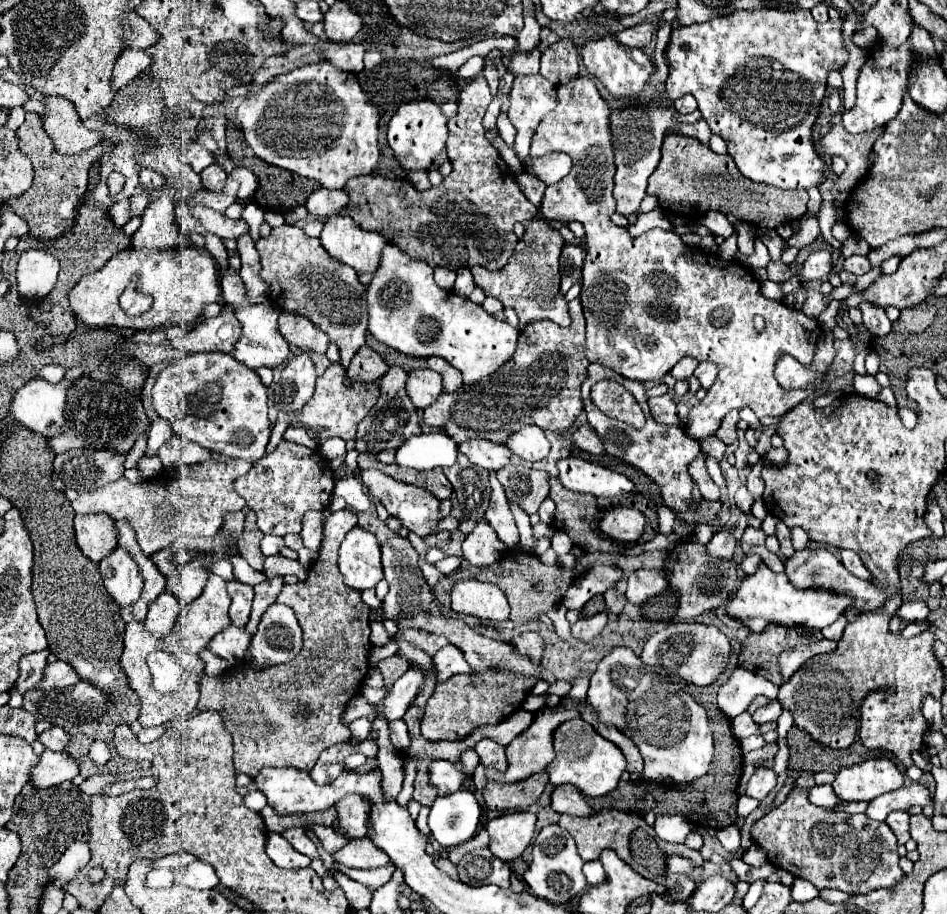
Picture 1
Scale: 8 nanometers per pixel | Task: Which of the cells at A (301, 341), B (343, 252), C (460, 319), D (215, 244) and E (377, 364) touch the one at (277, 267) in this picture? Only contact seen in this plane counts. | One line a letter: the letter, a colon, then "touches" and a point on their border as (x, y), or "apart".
A: touches (310, 321)
B: touches (336, 258)
C: touches (367, 310)
D: apart
E: touches (354, 355)

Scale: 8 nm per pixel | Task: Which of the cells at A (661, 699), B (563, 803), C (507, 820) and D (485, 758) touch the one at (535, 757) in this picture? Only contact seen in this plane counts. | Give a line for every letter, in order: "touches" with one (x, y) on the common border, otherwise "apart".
A: touches (588, 687)
B: apart
C: apart
D: touches (506, 759)

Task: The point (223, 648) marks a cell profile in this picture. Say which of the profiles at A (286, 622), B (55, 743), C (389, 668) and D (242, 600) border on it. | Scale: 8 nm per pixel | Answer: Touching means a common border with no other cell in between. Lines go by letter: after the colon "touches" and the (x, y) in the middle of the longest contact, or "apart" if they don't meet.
A: touches (246, 648)
B: apart
C: apart
D: touches (238, 626)

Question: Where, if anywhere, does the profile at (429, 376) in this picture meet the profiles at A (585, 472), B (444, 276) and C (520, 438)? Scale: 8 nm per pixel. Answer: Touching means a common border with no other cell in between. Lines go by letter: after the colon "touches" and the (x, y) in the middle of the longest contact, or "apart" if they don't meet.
A: apart
B: apart
C: apart

